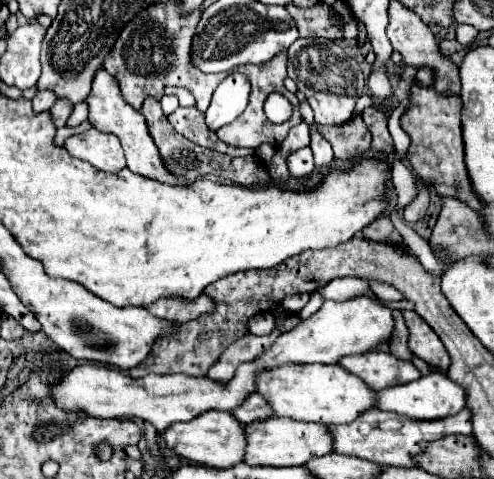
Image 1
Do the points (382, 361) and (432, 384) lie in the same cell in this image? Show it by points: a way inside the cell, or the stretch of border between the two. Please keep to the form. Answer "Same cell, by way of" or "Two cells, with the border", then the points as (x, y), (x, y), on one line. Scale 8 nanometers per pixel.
Two cells, with the border (376, 392), (379, 392), (384, 388), (391, 388), (392, 386), (408, 384), (408, 382), (419, 380), (423, 376)

